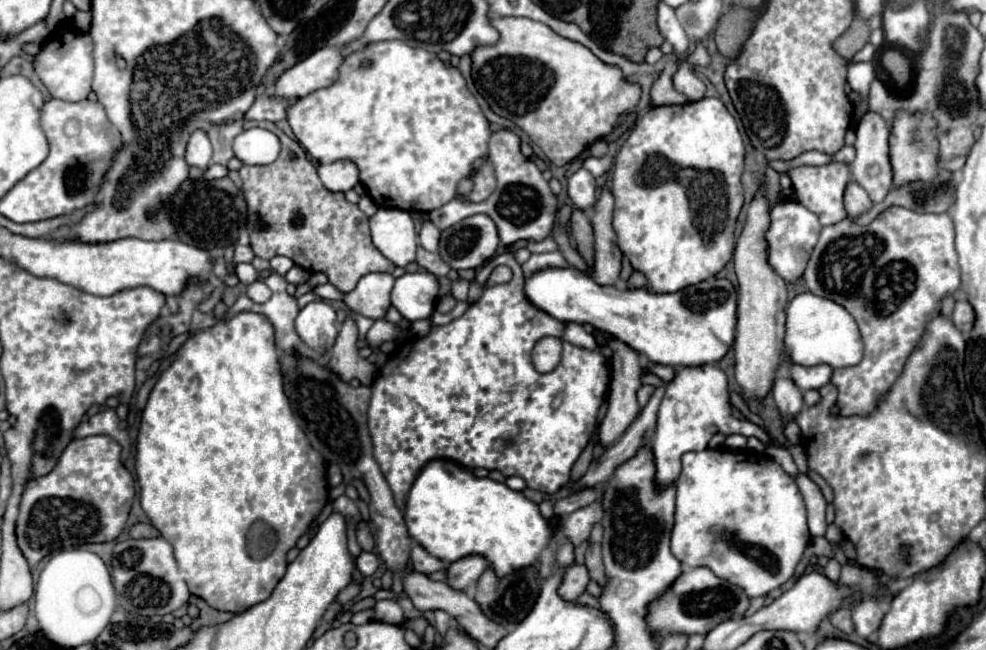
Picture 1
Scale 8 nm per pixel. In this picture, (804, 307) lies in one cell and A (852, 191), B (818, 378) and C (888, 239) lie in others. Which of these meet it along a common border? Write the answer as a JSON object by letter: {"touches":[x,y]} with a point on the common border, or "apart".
{"A":"apart","B":{"touches":[811,365]},"C":{"touches":[855,322]}}

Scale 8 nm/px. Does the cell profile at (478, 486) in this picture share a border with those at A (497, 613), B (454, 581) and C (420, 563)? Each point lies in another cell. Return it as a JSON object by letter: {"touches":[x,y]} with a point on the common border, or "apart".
{"A":{"touches":[511,571]},"B":{"touches":[471,554]},"C":{"touches":[431,554]}}

